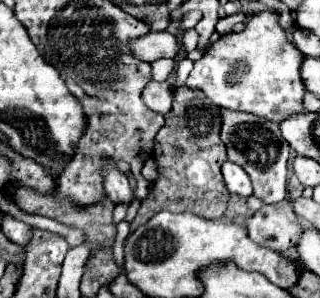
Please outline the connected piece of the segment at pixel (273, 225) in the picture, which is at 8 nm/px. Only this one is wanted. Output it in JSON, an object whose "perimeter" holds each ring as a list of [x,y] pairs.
{"perimeter":[[[286,199],[276,205],[262,205],[250,219],[246,219],[246,225],[252,241],[282,253],[294,249],[304,231],[302,221],[294,209],[290,209],[290,201]]]}

